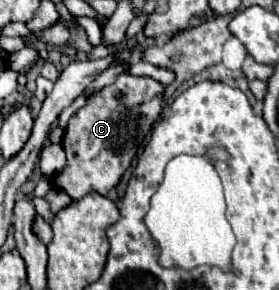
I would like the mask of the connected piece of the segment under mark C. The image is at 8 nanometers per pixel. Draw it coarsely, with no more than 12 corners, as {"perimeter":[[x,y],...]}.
{"perimeter":[[127,71],[69,119],[73,201],[107,195],[161,115],[163,85]]}

